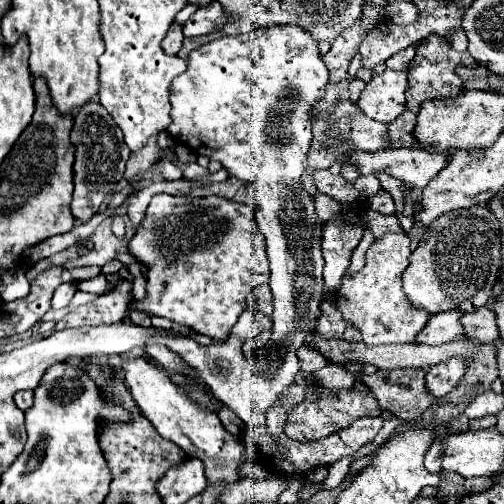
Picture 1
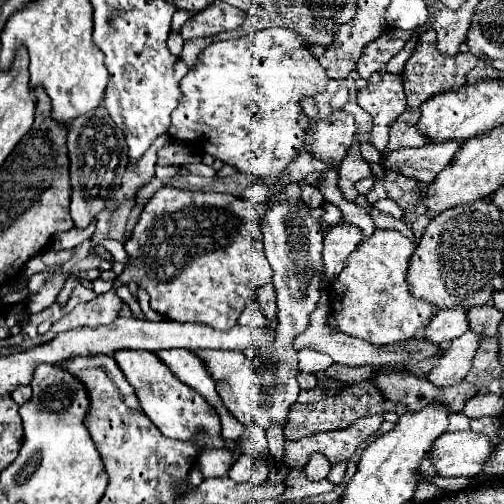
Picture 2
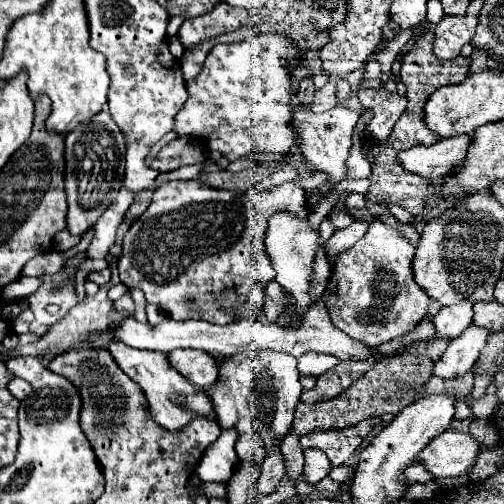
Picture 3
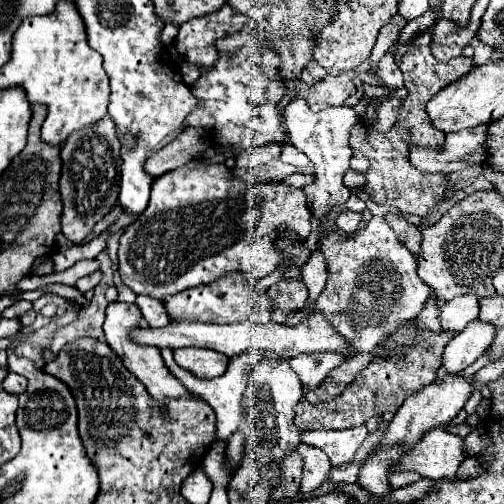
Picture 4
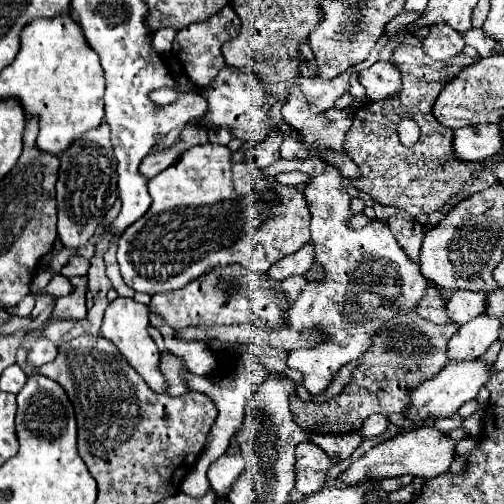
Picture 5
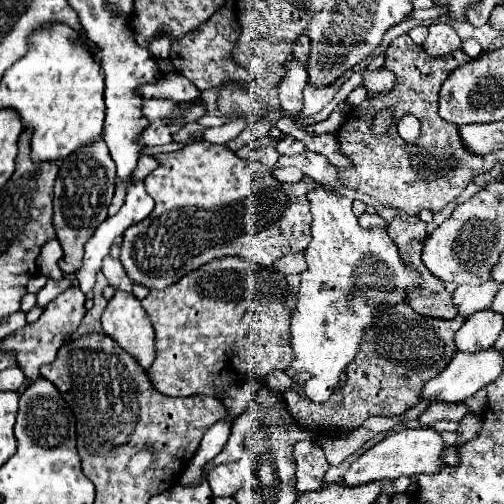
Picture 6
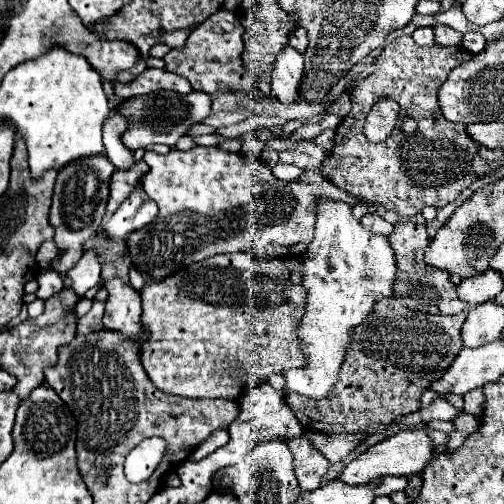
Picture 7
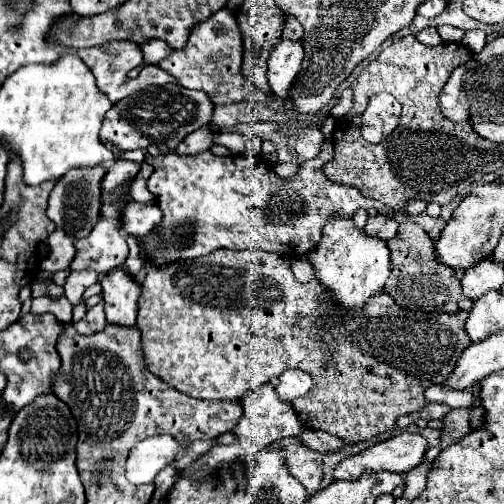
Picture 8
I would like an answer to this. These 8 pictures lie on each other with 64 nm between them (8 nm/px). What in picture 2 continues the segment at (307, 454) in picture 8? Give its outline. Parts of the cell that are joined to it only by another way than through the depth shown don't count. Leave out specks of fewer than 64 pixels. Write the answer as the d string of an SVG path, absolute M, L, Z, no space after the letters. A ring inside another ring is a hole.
M314 454L314 456L310 458L310 462L308 462L308 466L304 468L304 472L306 472L308 480L314 480L314 482L324 480L324 478L328 476L328 472L330 472L330 462L328 462L324 456Z

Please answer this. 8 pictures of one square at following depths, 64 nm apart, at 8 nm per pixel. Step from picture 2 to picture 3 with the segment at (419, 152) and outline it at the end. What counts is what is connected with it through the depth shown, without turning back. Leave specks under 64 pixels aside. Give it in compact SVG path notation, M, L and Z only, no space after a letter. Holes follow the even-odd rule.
M452 136L438 140L432 146L412 146L396 158L404 170L418 174L432 184L440 184L448 172L464 164L468 144L470 136Z

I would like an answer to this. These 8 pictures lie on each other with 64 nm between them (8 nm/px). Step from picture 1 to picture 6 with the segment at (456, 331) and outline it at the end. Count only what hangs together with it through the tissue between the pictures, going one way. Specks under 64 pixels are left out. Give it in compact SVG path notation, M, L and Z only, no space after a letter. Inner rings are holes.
M494 280L484 282L480 286L458 286L454 290L454 294L452 294L452 300L454 300L452 304L458 310L458 316L468 318L474 312L490 308L490 304L492 304L494 294L498 292L498 288L500 288L500 284L494 282Z

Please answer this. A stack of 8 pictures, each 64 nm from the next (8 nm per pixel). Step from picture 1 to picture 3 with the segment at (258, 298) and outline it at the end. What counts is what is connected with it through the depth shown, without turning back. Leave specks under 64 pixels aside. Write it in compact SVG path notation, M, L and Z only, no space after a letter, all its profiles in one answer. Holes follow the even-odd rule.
M272 280L268 286L266 286L266 296L264 296L264 316L272 322L278 320L278 316L286 310L286 304L288 304L290 296L284 292L284 288Z

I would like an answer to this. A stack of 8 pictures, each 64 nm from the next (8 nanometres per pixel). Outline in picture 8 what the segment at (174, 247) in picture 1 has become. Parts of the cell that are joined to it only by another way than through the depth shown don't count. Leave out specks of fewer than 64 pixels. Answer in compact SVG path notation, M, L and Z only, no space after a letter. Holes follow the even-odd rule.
M326 140L326 142L322 144L320 156L314 158L314 160L304 162L304 164L300 166L300 170L298 170L296 176L292 176L292 178L278 178L278 176L274 174L274 170L272 170L266 162L258 162L258 164L256 164L256 158L252 158L252 156L216 156L212 150L200 152L200 154L196 154L196 156L180 156L180 154L166 154L166 156L164 156L164 154L158 154L158 156L152 156L152 154L146 154L144 160L146 160L150 166L154 166L154 172L152 172L152 176L148 178L148 190L154 194L156 204L160 206L160 210L162 210L164 216L162 216L160 228L156 228L156 232L150 232L148 236L140 238L140 244L142 244L140 256L142 256L142 260L150 260L150 264L164 266L164 264L180 262L180 260L194 260L194 258L198 258L198 256L210 254L210 252L220 250L220 248L228 248L228 250L250 250L250 248L256 248L256 250L264 250L264 252L278 252L278 254L288 254L288 256L302 256L302 254L308 254L308 252L320 242L320 238L322 238L322 226L328 222L328 218L332 216L332 212L334 212L334 214L340 214L340 216L344 216L344 218L352 218L352 214L354 214L358 208L364 208L364 210L376 208L376 210L382 212L382 214L396 214L396 212L390 212L384 204L380 204L380 202L376 202L376 200L364 198L364 196L362 196L356 188L352 188L352 186L342 186L342 184L330 182L330 180L324 176L322 166L332 160L333 157L333 144L330 140ZM190 230L192 230L190 240L188 240L188 242L182 242L182 238L184 238L186 232L190 232Z

